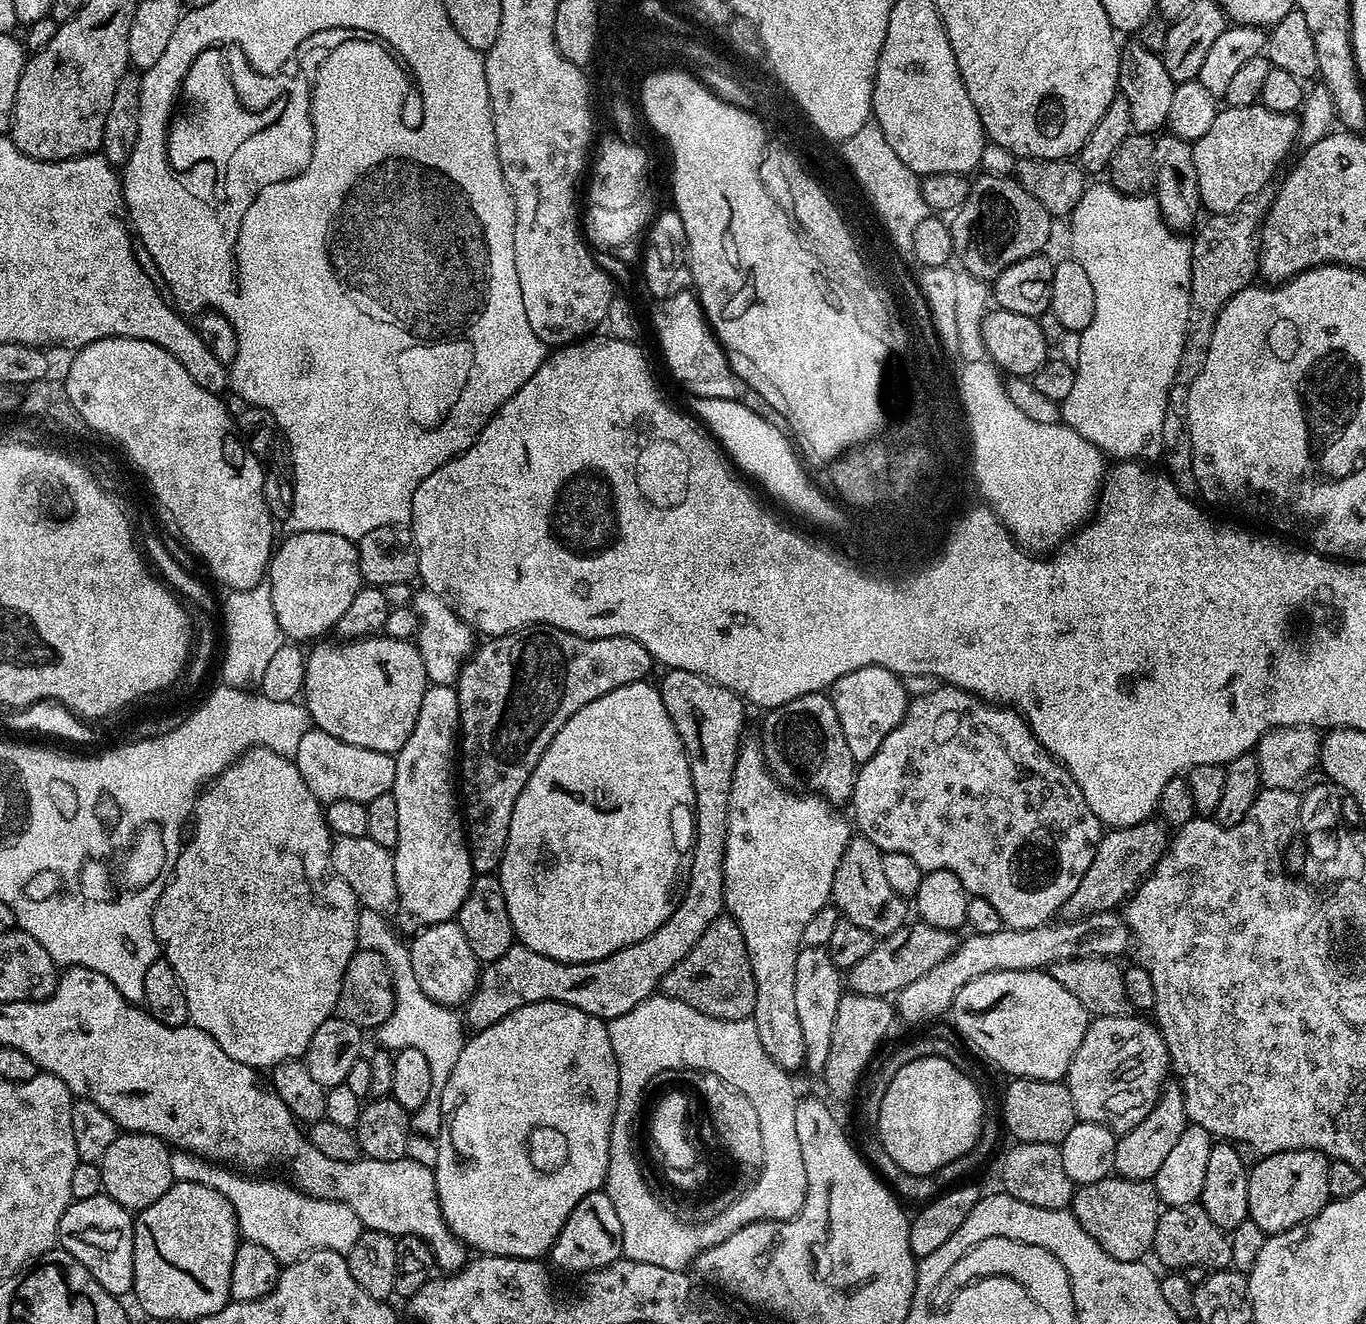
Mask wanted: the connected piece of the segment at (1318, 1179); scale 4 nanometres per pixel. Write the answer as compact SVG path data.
M1286 1150L1260 1156L1257 1161L1256 1165L1251 1165L1248 1174L1248 1219L1265 1234L1285 1232L1302 1222L1312 1220L1328 1205L1330 1197L1326 1186L1326 1174L1330 1160L1323 1152Z

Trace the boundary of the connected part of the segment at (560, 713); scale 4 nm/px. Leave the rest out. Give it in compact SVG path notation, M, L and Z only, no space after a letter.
M547 626L519 628L517 632L494 636L483 643L460 667L460 677L454 685L460 707L458 792L462 797L462 819L472 871L492 874L499 869L506 850L514 802L518 802L522 786L526 786L554 734L558 734L558 730L562 730L565 722L574 718L582 706L594 702L594 698L602 698L602 694L610 694L610 690L618 690L618 686L647 681L654 661L646 646L629 636L586 638Z

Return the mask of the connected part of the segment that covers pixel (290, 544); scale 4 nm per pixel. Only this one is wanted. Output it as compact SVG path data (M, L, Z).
M294 532L285 535L285 540L279 541L268 561L266 583L270 590L270 602L274 606L274 618L278 618L278 626L285 637L292 642L316 642L321 639L323 632L331 633L336 624L346 614L350 602L362 587L360 578L360 563L358 562L358 547L353 541L342 534L329 532Z

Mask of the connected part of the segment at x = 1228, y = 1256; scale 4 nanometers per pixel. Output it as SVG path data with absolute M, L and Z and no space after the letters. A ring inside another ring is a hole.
M1199 1202L1186 1206L1168 1206L1161 1211L1152 1243L1152 1252L1165 1264L1165 1269L1168 1270L1183 1270L1190 1266L1204 1266L1209 1270L1224 1270L1232 1263L1232 1242L1229 1233L1225 1229L1214 1226L1210 1214L1206 1214L1206 1210Z

